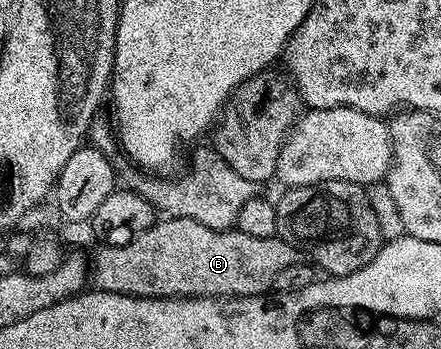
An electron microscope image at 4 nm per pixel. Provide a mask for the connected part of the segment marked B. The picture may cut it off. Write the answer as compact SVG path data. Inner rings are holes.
M170 217L157 221L139 235L131 235L126 241L107 246L111 247L97 252L93 257L90 256L90 282L104 291L154 299L173 299L193 295L208 297L262 295L274 288L275 278L277 273L281 273L281 269L289 269L289 265L300 262L301 259L301 251L296 244L289 243L275 235L249 237L249 233L241 233L237 229L218 231L201 225L201 221Z

